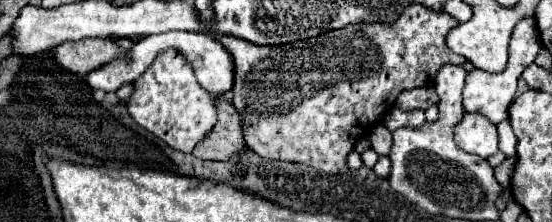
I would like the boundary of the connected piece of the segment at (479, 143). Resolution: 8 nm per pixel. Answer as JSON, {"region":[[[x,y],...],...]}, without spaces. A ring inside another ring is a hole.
{"region":[[[465,114],[463,120],[455,126],[455,142],[465,152],[489,158],[497,152],[497,126],[481,114]]]}

